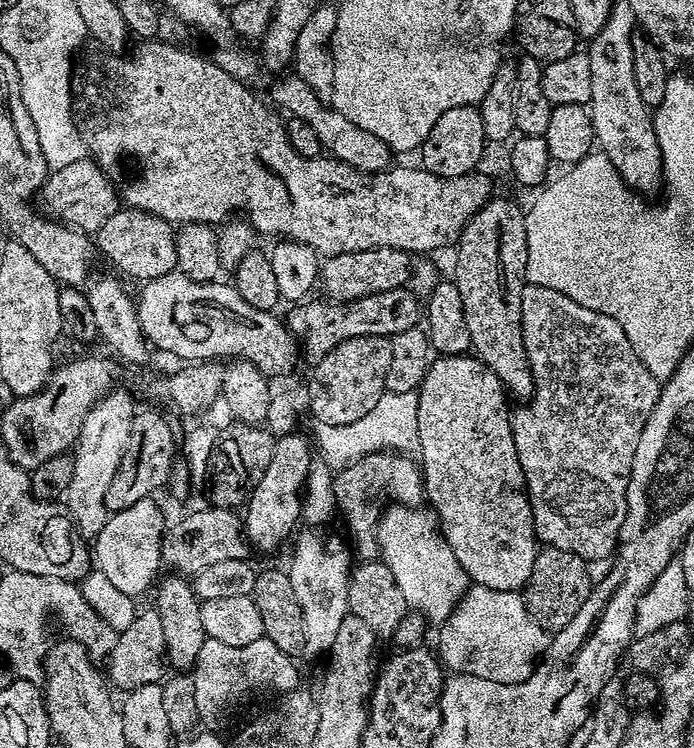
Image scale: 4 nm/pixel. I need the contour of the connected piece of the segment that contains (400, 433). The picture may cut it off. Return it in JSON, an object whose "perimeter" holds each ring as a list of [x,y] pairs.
{"perimeter":[[[386,390],[382,394],[382,398],[378,398],[374,410],[370,410],[370,414],[358,418],[358,422],[350,422],[350,426],[338,426],[337,428],[325,424],[316,424],[314,430],[316,430],[316,442],[314,438],[314,444],[318,449],[319,459],[333,470],[347,468],[354,461],[361,460],[363,456],[370,456],[376,452],[403,453],[408,450],[404,448],[410,447],[411,444],[413,447],[418,441],[418,398],[416,392],[394,394]]]}

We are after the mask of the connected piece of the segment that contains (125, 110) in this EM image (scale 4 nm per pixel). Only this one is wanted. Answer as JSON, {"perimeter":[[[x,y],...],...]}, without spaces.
{"perimeter":[[[157,38],[137,43],[138,46],[133,50],[132,56],[104,54],[101,60],[86,61],[80,76],[78,72],[78,91],[74,96],[76,125],[80,127],[80,133],[84,136],[87,155],[95,160],[96,165],[108,175],[109,182],[116,187],[116,195],[127,207],[154,214],[173,226],[186,224],[220,226],[235,213],[232,211],[241,204],[245,212],[243,215],[259,235],[261,232],[264,236],[276,236],[272,238],[298,240],[300,243],[310,246],[321,257],[327,258],[375,248],[397,248],[409,254],[417,254],[416,252],[432,252],[435,248],[446,247],[447,244],[455,245],[460,239],[462,230],[468,225],[470,217],[488,203],[493,195],[491,182],[486,177],[480,176],[481,174],[442,178],[430,174],[423,166],[415,166],[416,168],[396,166],[386,172],[363,172],[354,166],[343,164],[341,160],[331,158],[305,160],[302,154],[298,154],[298,150],[294,150],[294,146],[290,146],[285,121],[283,119],[280,121],[281,113],[275,107],[267,108],[248,89],[249,85],[245,81],[236,80],[230,74],[226,74],[226,70],[219,68],[210,58],[204,57],[203,60],[202,57],[195,56],[194,53],[187,52],[184,48],[175,48],[174,45],[163,44],[162,41],[163,39]]]}

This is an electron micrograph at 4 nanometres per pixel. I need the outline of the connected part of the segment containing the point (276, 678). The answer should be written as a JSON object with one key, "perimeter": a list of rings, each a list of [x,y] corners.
{"perimeter":[[[264,635],[246,646],[226,646],[226,642],[205,638],[196,665],[190,670],[200,724],[212,726],[231,704],[240,704],[255,692],[287,694],[296,691],[301,683],[296,663],[293,657],[282,654],[282,650],[278,650],[278,646],[274,646],[274,642]]]}

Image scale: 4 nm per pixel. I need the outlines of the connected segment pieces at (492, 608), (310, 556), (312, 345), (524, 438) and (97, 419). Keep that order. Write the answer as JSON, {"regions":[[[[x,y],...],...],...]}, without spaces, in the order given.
{"regions":[[[[481,584],[469,587],[450,618],[439,625],[438,632],[438,656],[445,669],[503,684],[517,684],[530,678],[550,639],[546,629],[526,610],[520,592],[490,590],[490,586]]],[[[301,531],[295,537],[296,545],[292,548],[292,561],[286,564],[290,578],[290,586],[294,586],[294,598],[298,598],[298,606],[302,606],[302,627],[306,630],[306,646],[303,655],[320,656],[331,652],[334,637],[338,634],[338,626],[350,615],[348,610],[348,577],[354,571],[354,563],[336,544],[327,544],[316,532]]],[[[402,287],[382,290],[382,294],[370,294],[357,300],[329,302],[324,298],[309,299],[293,307],[296,309],[289,314],[288,318],[286,317],[286,325],[296,340],[302,342],[303,359],[315,362],[330,354],[330,350],[334,350],[334,346],[338,346],[343,340],[367,336],[390,338],[394,334],[402,334],[402,330],[417,327],[422,320],[422,304],[421,301],[419,304],[415,298],[417,299],[407,287]]],[[[525,283],[522,290],[522,330],[528,351],[528,361],[531,362],[532,373],[536,376],[536,390],[530,406],[520,406],[520,409],[512,412],[512,433],[514,450],[518,450],[518,462],[522,466],[524,487],[528,489],[528,501],[532,507],[532,521],[536,527],[537,541],[550,548],[578,554],[583,560],[589,562],[604,560],[607,556],[609,559],[618,547],[622,522],[628,513],[626,494],[630,486],[630,470],[634,466],[634,450],[638,450],[638,438],[642,438],[642,430],[646,430],[646,422],[660,397],[661,381],[656,380],[654,374],[646,370],[642,358],[634,354],[634,346],[630,346],[630,338],[626,338],[622,326],[618,326],[614,318],[590,310],[558,290],[550,290],[550,286]]],[[[113,390],[106,393],[86,414],[80,437],[74,445],[74,455],[71,457],[73,476],[66,493],[67,515],[71,516],[76,531],[85,538],[95,538],[108,521],[110,513],[106,506],[106,490],[110,490],[110,482],[114,482],[114,474],[118,474],[122,454],[126,454],[130,426],[134,426],[137,411],[137,405],[132,405],[130,393]]]]}

